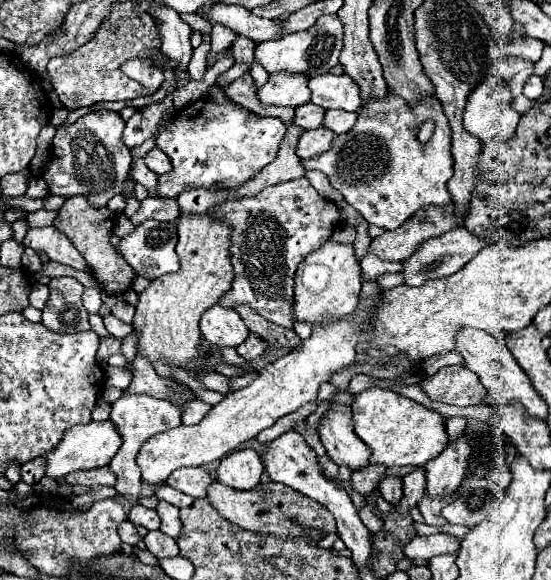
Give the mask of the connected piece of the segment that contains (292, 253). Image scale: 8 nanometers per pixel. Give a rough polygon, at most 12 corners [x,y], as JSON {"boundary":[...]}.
{"boundary":[[307,178],[227,198],[219,306],[291,328],[293,276],[341,212]]}

